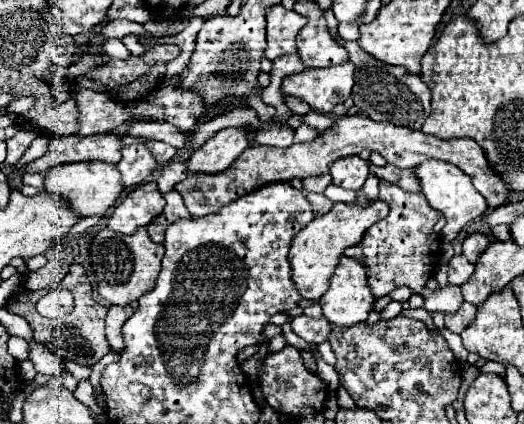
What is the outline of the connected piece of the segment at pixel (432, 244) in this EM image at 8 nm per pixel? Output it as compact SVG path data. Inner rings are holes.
M381 182L381 194L379 198L389 202L389 216L375 222L367 236L361 238L359 244L345 250L349 258L355 258L363 266L367 266L369 274L369 288L375 298L381 298L389 294L397 286L409 286L413 292L421 294L425 298L423 308L427 312L455 312L459 310L463 296L459 286L448 284L441 290L427 290L423 288L425 282L435 274L437 262L439 262L439 236L433 232L435 222L441 218L437 210L429 206L429 202L419 192L405 192L403 188L395 184Z

